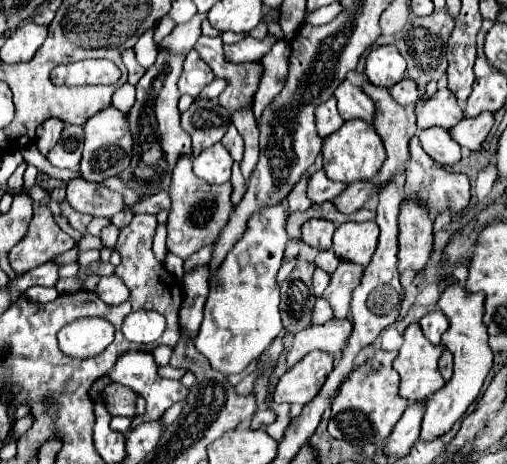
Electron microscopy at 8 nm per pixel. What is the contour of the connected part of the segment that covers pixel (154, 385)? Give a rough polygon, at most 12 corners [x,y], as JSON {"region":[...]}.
{"region":[[128,351],[108,377],[146,399],[132,421],[162,417],[188,389],[158,375],[152,353]]}

